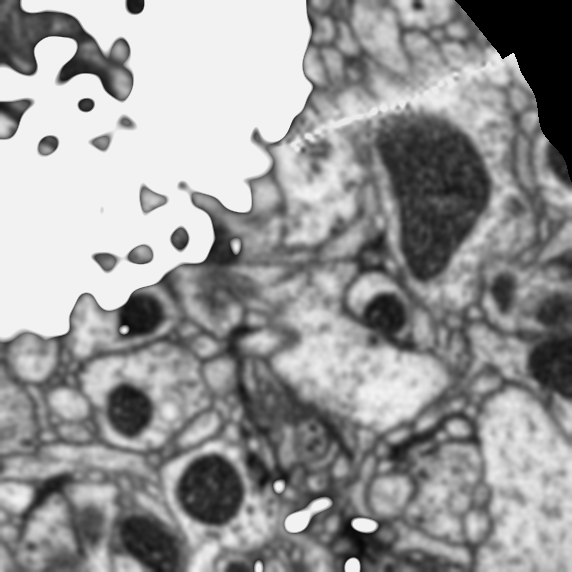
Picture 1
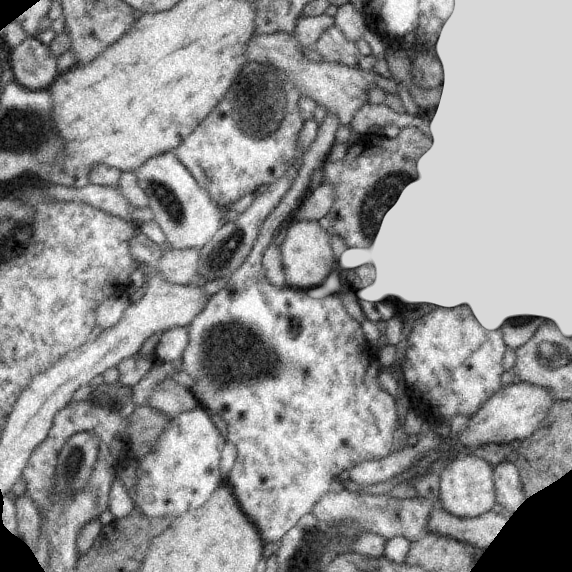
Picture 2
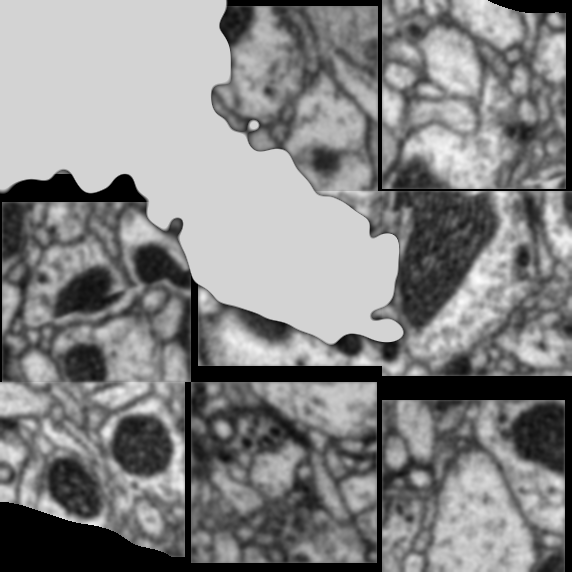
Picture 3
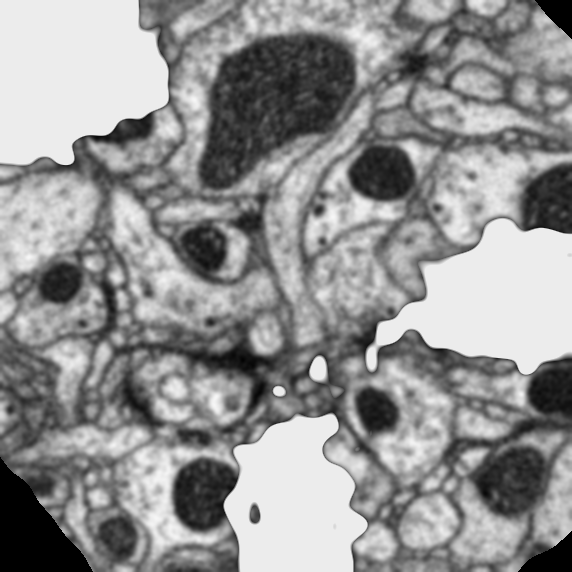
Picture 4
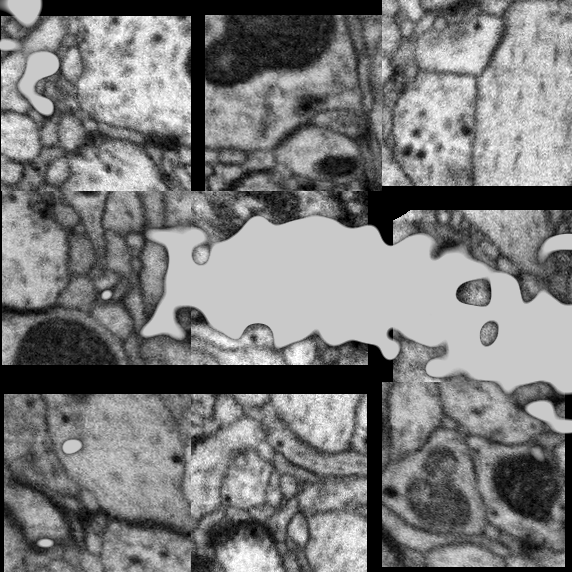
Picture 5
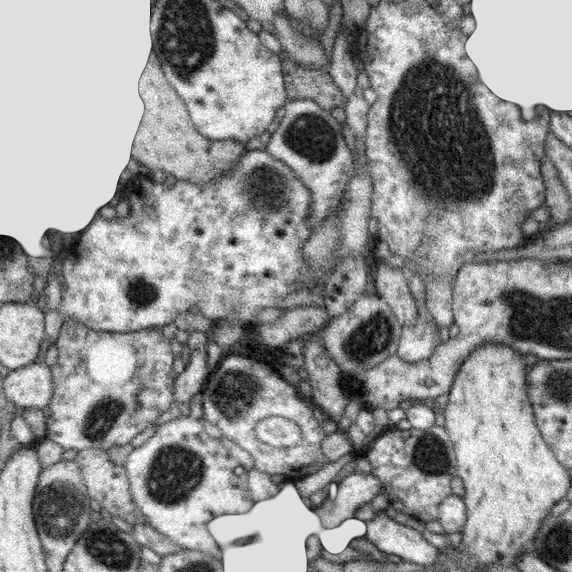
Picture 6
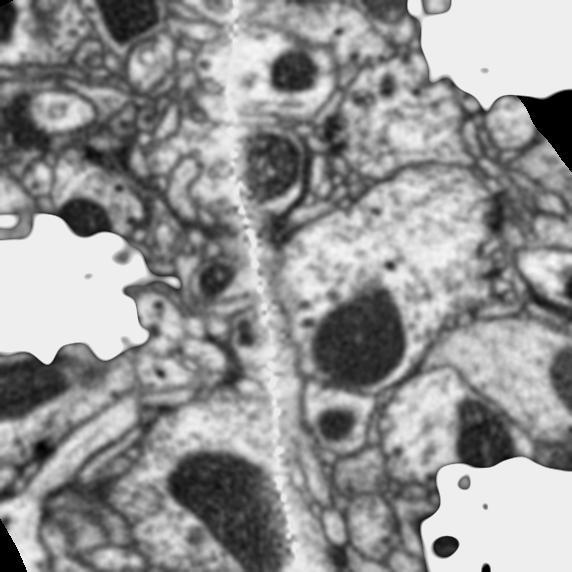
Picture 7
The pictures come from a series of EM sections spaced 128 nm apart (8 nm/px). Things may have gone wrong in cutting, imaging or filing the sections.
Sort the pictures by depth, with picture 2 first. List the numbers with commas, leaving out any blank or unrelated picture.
2, 5, 7, 6, 4, 1, 3

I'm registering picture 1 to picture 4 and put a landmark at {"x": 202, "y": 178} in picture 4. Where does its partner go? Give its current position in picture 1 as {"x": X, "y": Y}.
{"x": 431, "y": 266}

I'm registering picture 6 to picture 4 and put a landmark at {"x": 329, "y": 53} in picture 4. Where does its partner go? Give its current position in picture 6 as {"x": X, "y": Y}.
{"x": 431, "y": 99}

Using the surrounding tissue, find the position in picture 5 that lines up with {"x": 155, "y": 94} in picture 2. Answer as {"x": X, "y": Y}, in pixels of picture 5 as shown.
{"x": 530, "y": 86}

